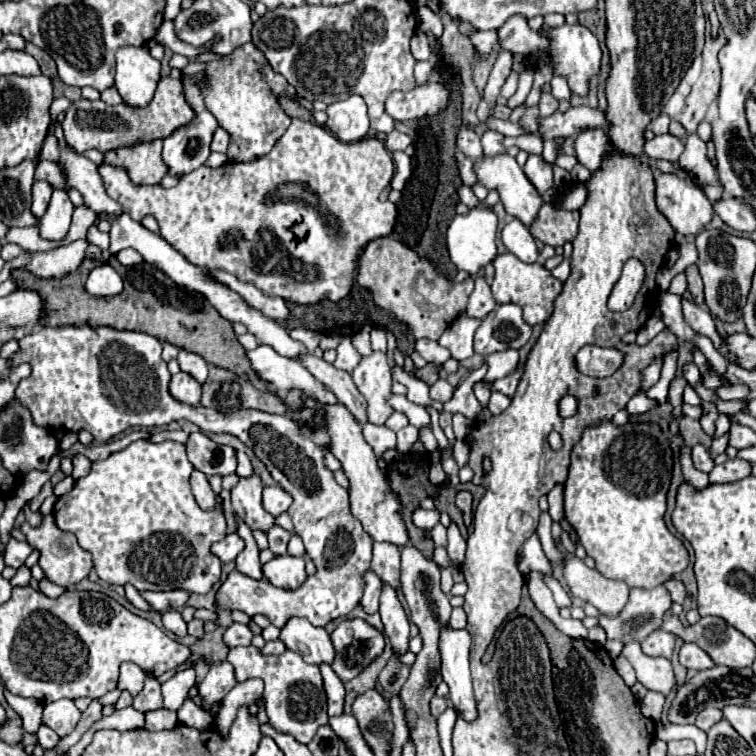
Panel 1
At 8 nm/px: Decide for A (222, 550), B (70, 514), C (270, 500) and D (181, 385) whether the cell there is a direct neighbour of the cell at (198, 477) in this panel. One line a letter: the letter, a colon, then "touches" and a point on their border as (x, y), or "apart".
A: apart
B: touches (194, 495)
C: apart
D: apart

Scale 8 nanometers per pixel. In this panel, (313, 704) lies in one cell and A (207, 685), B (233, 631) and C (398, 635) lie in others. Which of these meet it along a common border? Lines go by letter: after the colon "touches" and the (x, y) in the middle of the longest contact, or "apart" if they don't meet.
A: touches (233, 670)
B: touches (240, 645)
C: apart

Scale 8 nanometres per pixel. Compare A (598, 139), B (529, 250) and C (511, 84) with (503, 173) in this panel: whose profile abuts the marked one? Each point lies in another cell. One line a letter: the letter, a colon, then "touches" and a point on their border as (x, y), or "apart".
A: apart
B: touches (521, 222)
C: apart

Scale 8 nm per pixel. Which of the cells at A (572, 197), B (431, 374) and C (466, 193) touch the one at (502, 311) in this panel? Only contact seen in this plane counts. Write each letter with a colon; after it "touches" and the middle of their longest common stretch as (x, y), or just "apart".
A: apart
B: apart
C: apart

